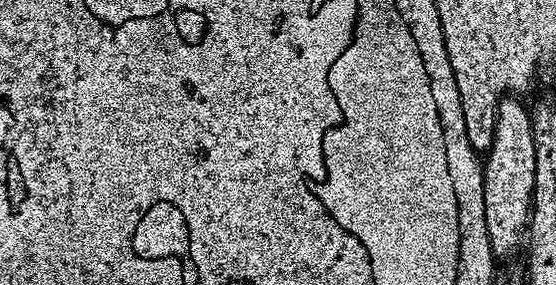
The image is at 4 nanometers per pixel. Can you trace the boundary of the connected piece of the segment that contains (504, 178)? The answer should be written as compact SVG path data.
M507 96L498 103L496 124L493 130L493 140L486 152L482 183L484 184L484 228L488 228L488 240L495 259L510 258L521 251L524 239L528 234L530 224L530 204L534 200L534 181L536 180L536 151L534 151L534 136L531 128L530 110L514 96Z

